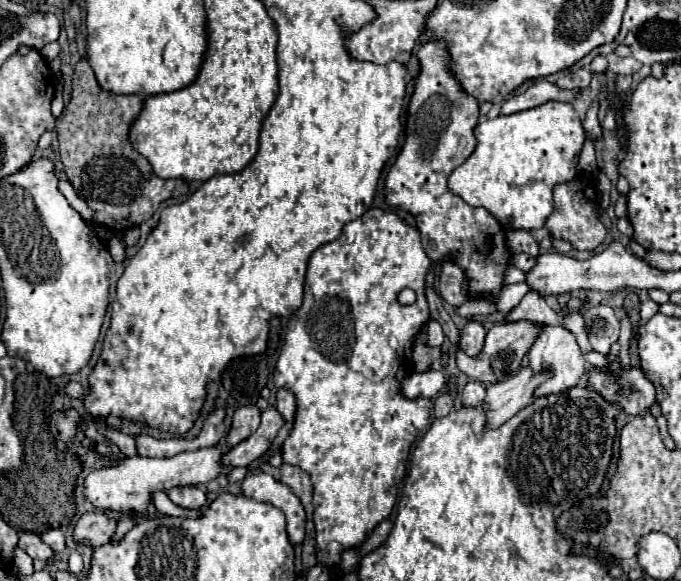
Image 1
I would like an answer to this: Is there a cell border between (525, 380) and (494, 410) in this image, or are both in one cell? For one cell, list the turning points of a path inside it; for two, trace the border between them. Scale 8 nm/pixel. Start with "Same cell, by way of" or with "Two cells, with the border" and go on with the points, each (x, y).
Same cell, by way of (509, 393)

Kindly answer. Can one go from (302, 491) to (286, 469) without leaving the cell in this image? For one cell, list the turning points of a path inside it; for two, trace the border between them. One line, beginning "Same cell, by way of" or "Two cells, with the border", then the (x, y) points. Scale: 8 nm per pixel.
Same cell, by way of (289, 480)

